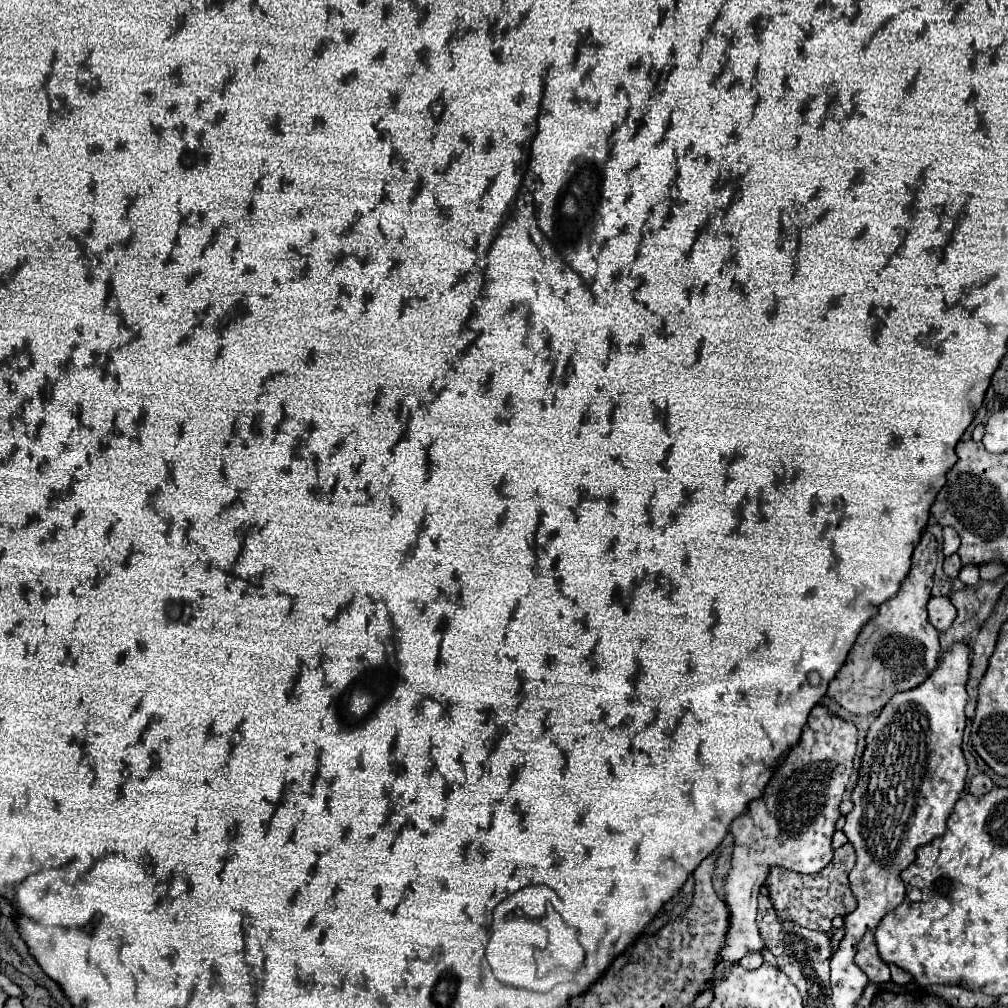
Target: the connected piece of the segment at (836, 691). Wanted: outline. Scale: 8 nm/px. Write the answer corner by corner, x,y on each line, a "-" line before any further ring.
930,532
922,534
914,550
910,572
906,574
898,594
886,600
878,614
872,616
860,630
844,666
828,684
826,696
850,714
874,714
898,692
916,688
936,668
940,644
938,632
928,622
926,604
930,600
932,576
936,568
936,538

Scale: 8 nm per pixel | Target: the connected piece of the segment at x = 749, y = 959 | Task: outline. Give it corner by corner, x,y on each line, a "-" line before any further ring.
751,952
740,959
739,964
748,970
755,970
763,963
763,957
759,952

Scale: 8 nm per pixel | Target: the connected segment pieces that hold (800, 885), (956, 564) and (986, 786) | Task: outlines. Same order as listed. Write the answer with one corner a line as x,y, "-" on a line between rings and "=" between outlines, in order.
844,844
834,852
832,862
820,874
808,876
808,874
792,872
788,868
770,868
766,876
766,888
768,888
768,898
776,908
776,916
780,920
796,922
808,930
830,932
832,930
830,922
834,916
848,916
850,912
856,910
856,898
852,896
848,884
848,874
854,862
856,862
856,852
852,844
=
952,554
952,556
948,556
948,558
944,558
944,572
950,576
950,578
956,578
958,576
958,572
960,572
960,568
962,568
962,564
960,564
960,558
956,556
956,554
=
978,774
970,780
970,786
968,786
968,792
974,794
974,796
982,796
986,794
988,790
992,788
992,780
986,776
986,774

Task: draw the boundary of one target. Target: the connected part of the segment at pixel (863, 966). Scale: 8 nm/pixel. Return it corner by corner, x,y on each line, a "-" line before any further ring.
866,932
856,948
858,948
858,952
854,956
856,966
868,976
868,980
876,982
876,984
890,982
890,968
878,956
878,950
874,944
874,934

